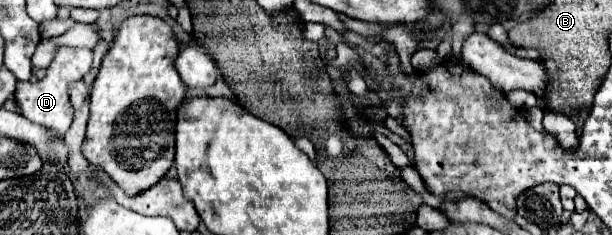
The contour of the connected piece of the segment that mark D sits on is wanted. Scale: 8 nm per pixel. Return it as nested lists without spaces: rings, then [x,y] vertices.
[[[62,46],[56,50],[56,58],[52,60],[50,68],[46,70],[46,78],[40,82],[18,82],[16,86],[16,100],[22,108],[24,118],[28,118],[30,122],[36,122],[40,126],[52,128],[56,130],[60,136],[70,128],[72,124],[72,116],[74,116],[74,108],[70,104],[70,96],[68,96],[68,86],[76,80],[82,80],[84,74],[90,70],[92,66],[92,50],[88,48],[68,48]]]

